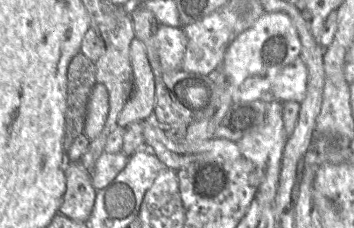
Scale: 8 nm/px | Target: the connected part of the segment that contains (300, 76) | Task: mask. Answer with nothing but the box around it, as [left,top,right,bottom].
[270,56,307,103]

